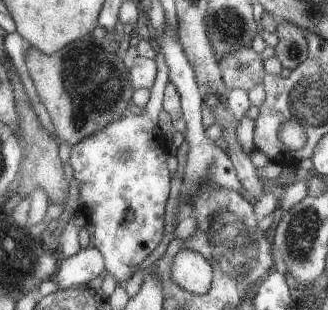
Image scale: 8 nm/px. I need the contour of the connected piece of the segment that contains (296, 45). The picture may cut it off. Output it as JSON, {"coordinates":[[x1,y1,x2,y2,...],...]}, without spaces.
{"coordinates":[[281,21,275,32,278,41,273,46,273,56,280,61,281,67,294,69,307,56,304,31,297,25]]}

